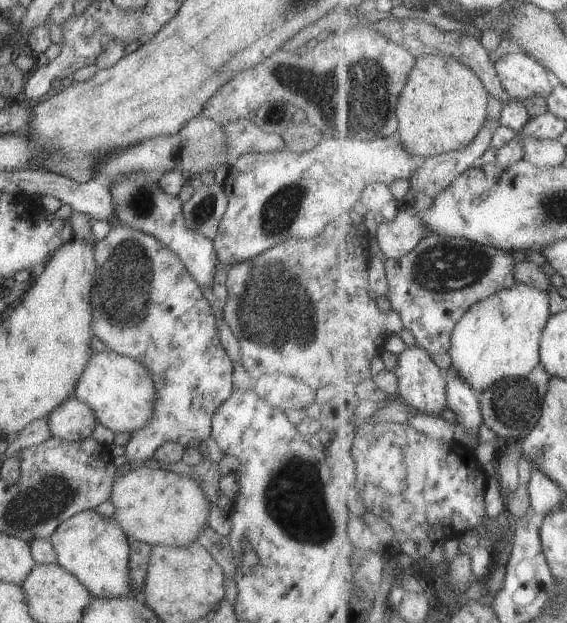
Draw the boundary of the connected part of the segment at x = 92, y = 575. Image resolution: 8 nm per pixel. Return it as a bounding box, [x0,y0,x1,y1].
[50,509,133,599]

